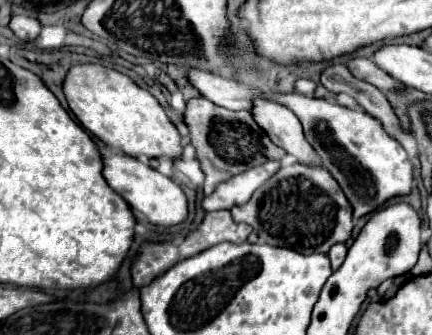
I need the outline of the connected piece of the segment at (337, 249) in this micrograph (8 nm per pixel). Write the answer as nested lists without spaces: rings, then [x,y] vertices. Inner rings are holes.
[[[335,243],[331,249],[329,249],[329,259],[331,259],[331,267],[333,269],[339,269],[339,265],[343,263],[347,255],[347,245],[345,243]]]

